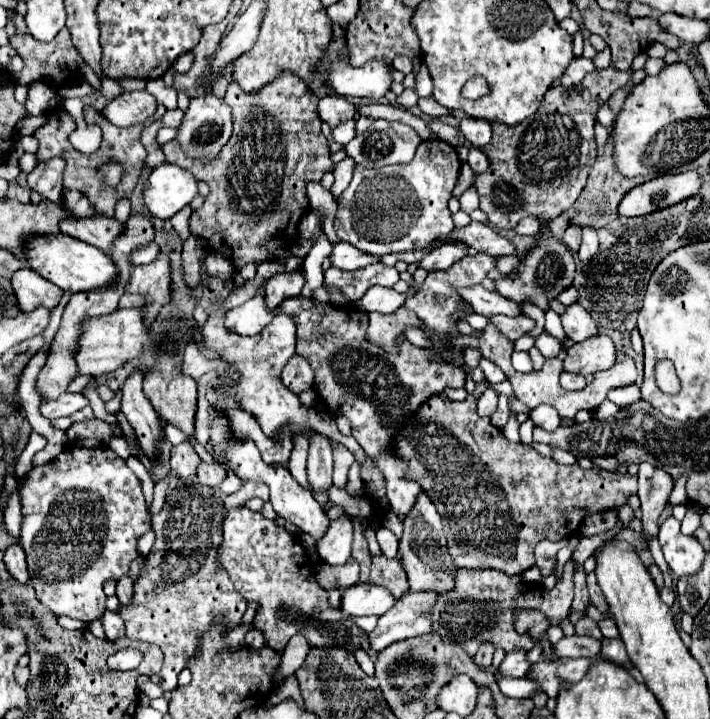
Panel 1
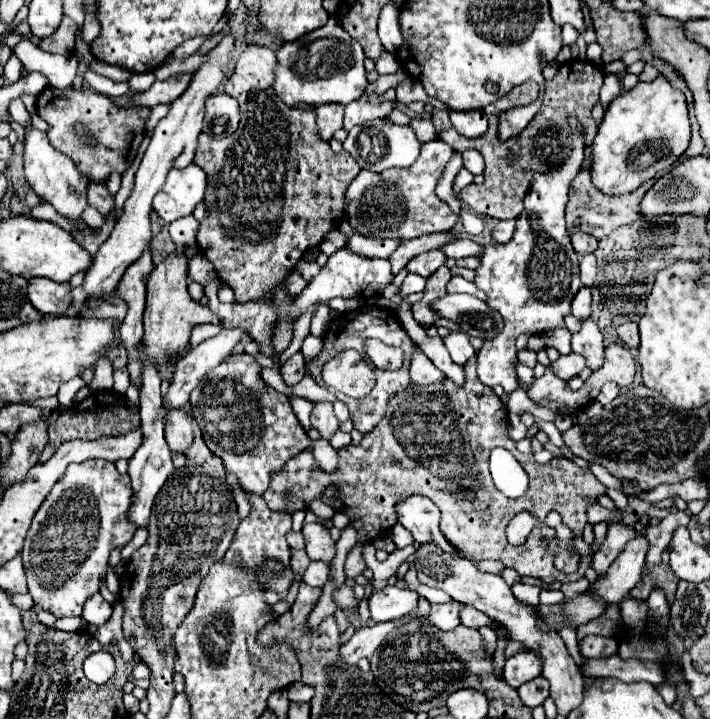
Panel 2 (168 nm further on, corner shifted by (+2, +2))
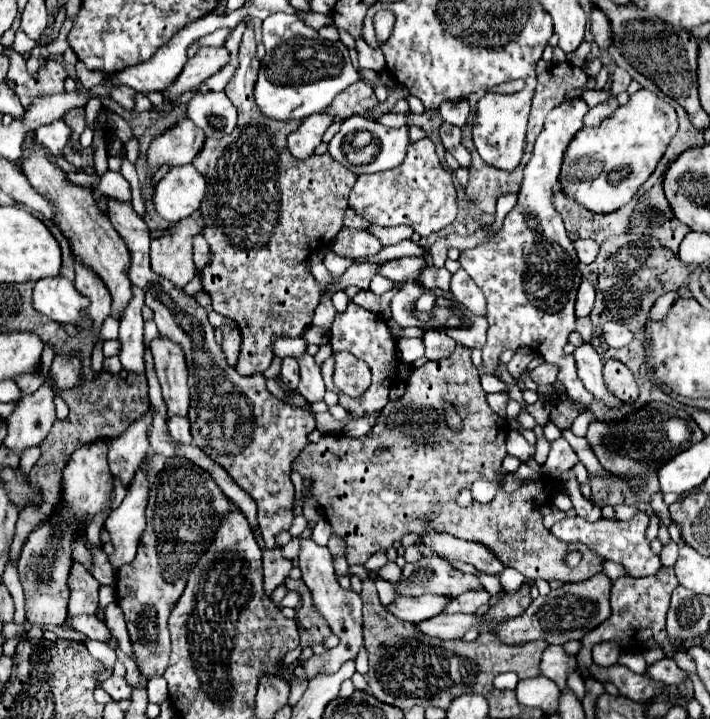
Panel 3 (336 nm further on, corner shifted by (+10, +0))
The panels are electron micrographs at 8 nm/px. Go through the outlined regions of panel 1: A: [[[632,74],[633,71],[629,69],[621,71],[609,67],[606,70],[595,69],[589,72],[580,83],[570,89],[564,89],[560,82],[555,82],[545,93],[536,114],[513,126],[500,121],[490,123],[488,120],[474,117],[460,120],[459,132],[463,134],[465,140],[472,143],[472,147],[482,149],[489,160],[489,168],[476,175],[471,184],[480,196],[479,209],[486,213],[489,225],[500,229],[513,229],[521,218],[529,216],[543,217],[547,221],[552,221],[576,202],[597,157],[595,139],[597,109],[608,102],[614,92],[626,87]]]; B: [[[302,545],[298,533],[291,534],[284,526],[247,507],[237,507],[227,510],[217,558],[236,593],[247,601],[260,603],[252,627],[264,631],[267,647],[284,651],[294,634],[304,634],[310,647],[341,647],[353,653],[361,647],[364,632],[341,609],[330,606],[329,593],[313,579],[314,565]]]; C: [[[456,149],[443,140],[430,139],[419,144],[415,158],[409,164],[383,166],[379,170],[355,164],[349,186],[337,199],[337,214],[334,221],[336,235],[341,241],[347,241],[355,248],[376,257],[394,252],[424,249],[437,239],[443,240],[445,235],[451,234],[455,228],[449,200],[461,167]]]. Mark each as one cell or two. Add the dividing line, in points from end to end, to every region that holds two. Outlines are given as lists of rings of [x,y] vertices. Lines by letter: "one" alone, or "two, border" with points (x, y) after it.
A: two, border (491, 123), (491, 138), (481, 148)
B: one
C: one

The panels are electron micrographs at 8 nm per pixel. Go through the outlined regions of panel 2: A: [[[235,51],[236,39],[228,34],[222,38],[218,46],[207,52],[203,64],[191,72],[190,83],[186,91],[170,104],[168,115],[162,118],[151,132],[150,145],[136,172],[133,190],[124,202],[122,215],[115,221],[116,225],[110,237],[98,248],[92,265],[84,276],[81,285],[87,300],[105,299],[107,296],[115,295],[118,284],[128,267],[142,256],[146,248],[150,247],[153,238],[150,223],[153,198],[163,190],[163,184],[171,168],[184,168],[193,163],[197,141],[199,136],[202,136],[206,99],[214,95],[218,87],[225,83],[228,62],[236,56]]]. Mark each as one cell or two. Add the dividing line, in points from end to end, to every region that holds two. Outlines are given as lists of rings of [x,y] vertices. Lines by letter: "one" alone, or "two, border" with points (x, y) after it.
A: one

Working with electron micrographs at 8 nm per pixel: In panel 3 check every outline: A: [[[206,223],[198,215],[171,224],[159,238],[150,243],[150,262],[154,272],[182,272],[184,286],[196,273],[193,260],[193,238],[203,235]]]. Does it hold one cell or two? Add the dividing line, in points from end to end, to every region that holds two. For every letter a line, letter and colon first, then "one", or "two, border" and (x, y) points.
A: one

